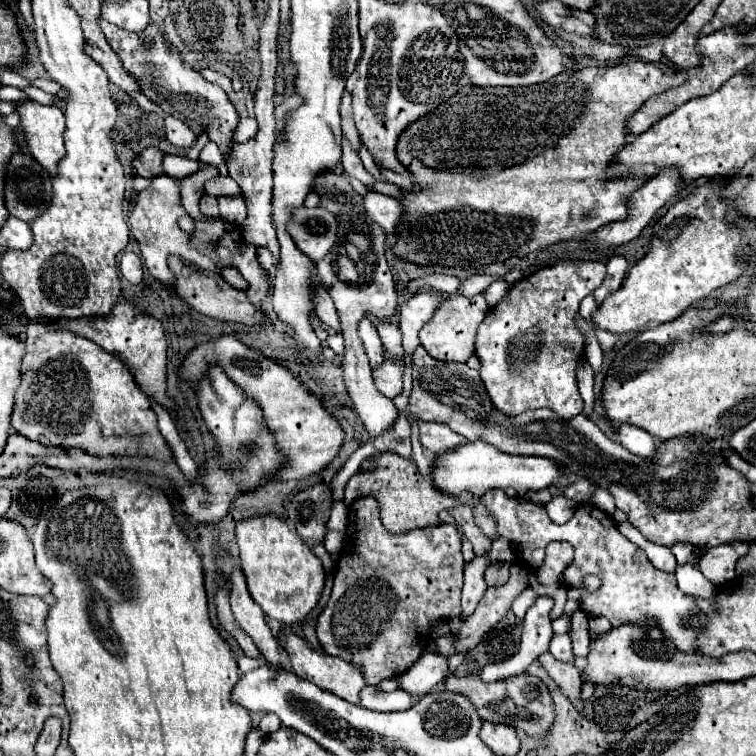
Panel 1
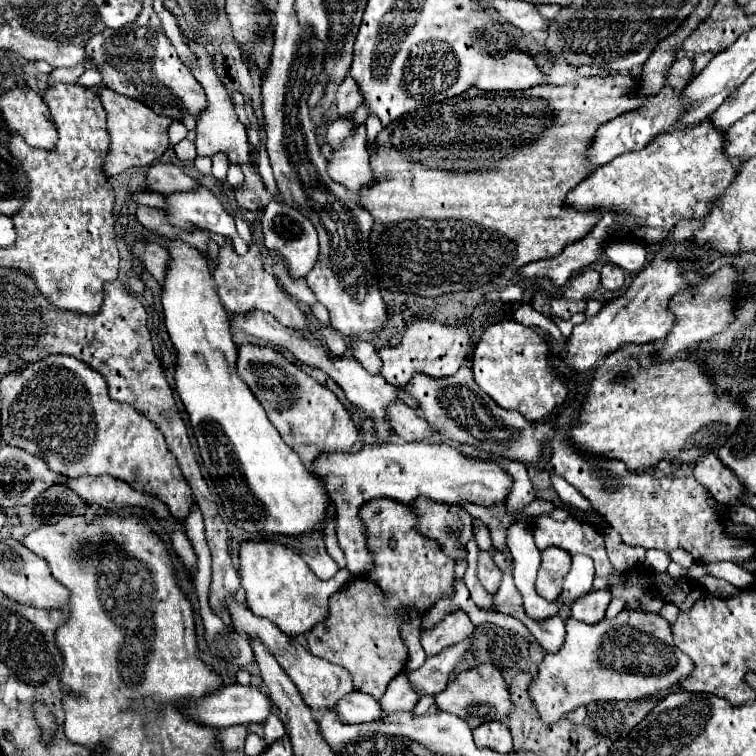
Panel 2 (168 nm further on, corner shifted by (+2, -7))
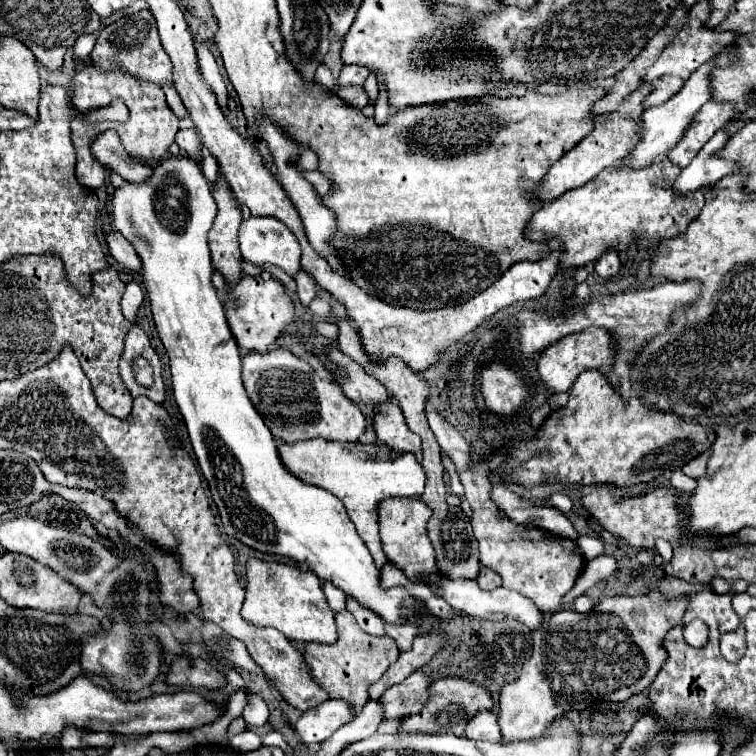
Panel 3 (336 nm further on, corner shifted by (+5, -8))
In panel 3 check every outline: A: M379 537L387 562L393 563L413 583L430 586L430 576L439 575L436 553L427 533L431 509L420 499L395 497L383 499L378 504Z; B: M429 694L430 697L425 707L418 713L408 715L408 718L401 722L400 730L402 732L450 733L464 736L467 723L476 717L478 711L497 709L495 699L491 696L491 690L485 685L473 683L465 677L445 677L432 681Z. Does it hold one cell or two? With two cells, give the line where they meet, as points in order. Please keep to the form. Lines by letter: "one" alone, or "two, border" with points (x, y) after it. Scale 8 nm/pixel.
A: one
B: one

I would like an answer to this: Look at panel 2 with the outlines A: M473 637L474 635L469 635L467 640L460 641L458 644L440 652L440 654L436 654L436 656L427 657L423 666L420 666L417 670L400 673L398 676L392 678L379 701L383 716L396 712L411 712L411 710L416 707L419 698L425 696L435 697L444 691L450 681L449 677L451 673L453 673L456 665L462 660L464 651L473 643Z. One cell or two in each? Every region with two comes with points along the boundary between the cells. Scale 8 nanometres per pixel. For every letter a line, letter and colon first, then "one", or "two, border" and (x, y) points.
A: two, border (407, 673), (408, 685), (419, 697)

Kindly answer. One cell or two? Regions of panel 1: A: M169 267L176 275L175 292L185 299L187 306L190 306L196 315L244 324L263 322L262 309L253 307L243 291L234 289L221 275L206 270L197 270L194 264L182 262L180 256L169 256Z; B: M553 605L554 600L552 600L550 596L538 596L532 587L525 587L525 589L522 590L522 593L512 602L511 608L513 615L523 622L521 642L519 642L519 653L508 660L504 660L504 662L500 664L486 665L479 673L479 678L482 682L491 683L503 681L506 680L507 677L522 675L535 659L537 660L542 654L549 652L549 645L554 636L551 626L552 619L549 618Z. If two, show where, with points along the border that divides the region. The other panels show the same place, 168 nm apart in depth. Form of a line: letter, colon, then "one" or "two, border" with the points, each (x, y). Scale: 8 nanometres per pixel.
A: one
B: two, border (538, 596), (525, 611), (522, 620)

